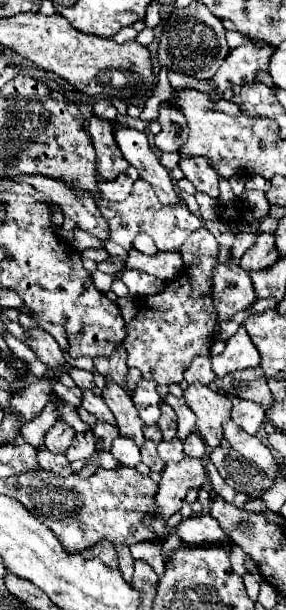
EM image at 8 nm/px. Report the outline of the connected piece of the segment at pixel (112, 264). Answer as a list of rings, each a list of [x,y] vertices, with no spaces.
[[[109,257],[107,261],[99,263],[99,265],[97,265],[97,269],[99,269],[99,271],[103,271],[103,273],[117,275],[117,273],[121,273],[121,271],[125,269],[125,261],[119,261],[119,257]]]

